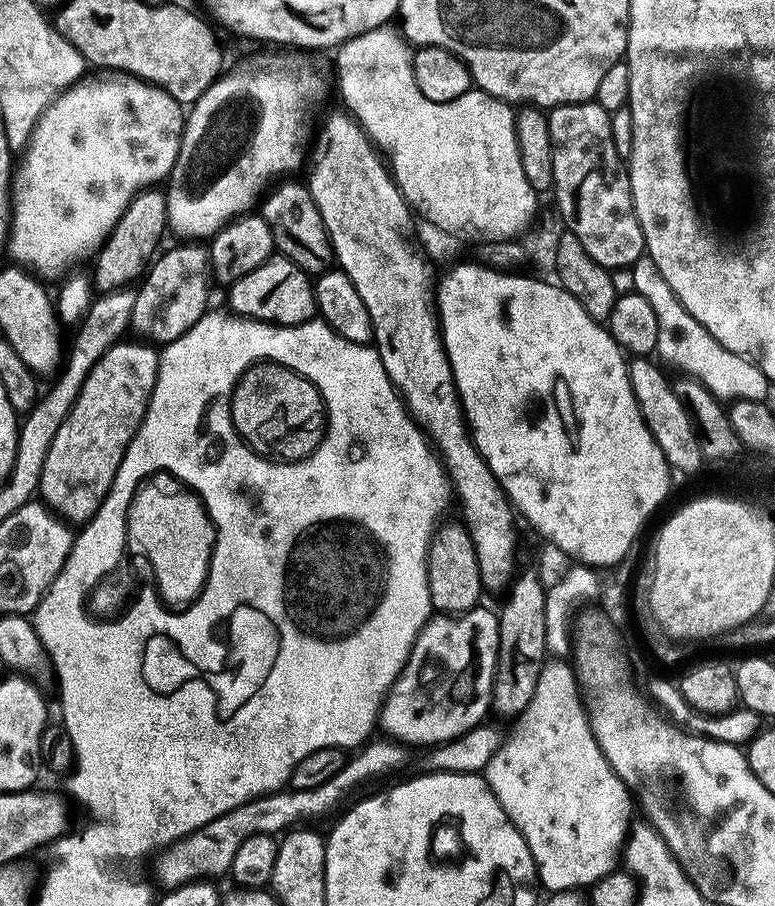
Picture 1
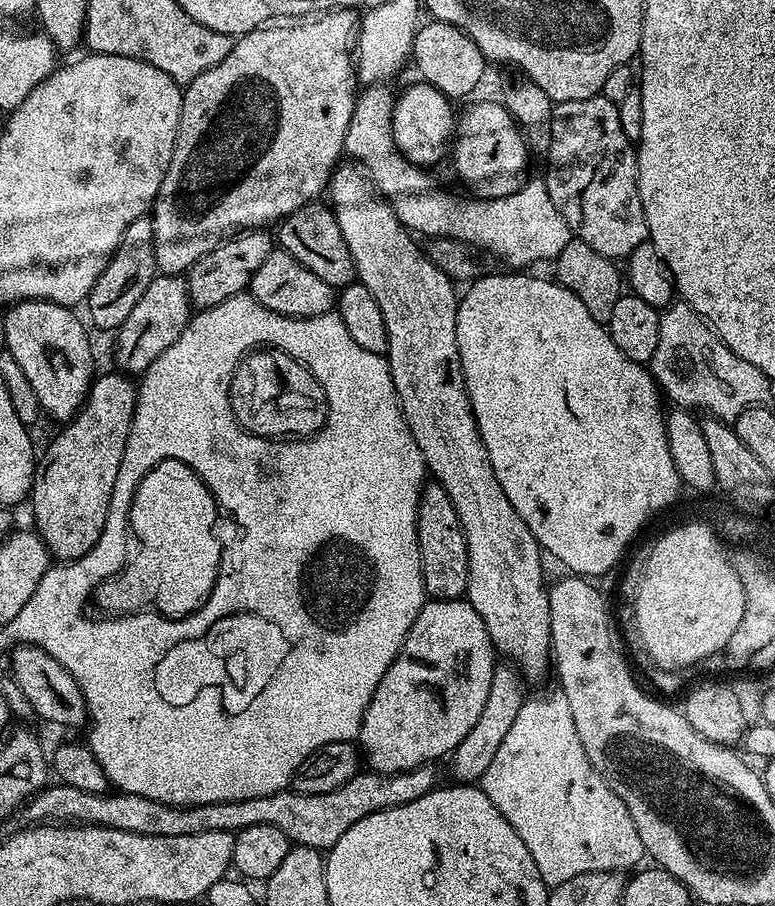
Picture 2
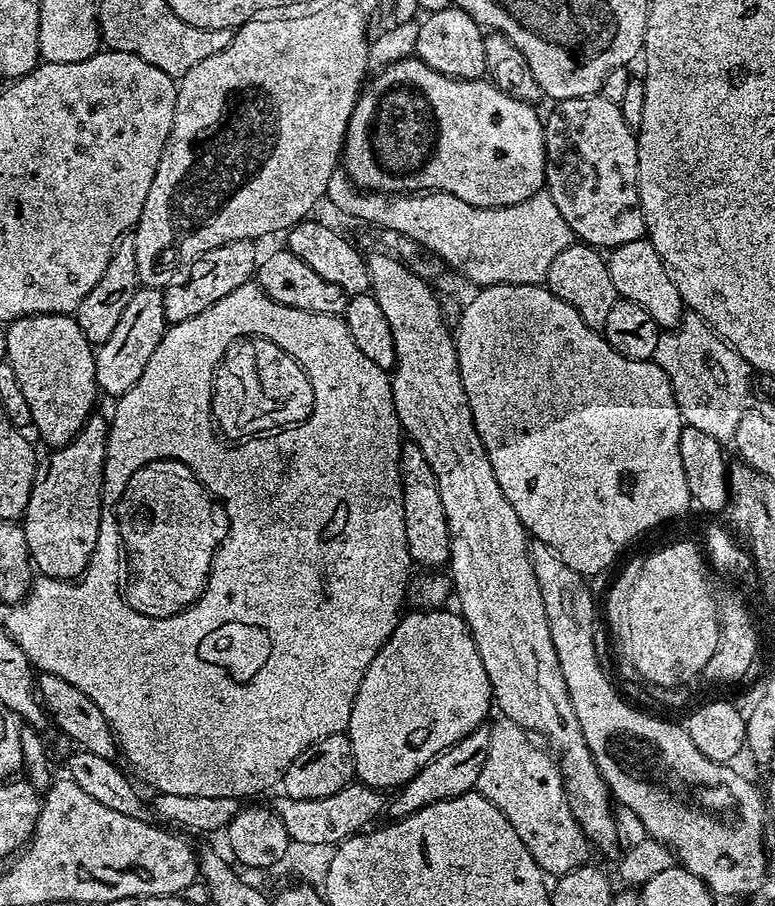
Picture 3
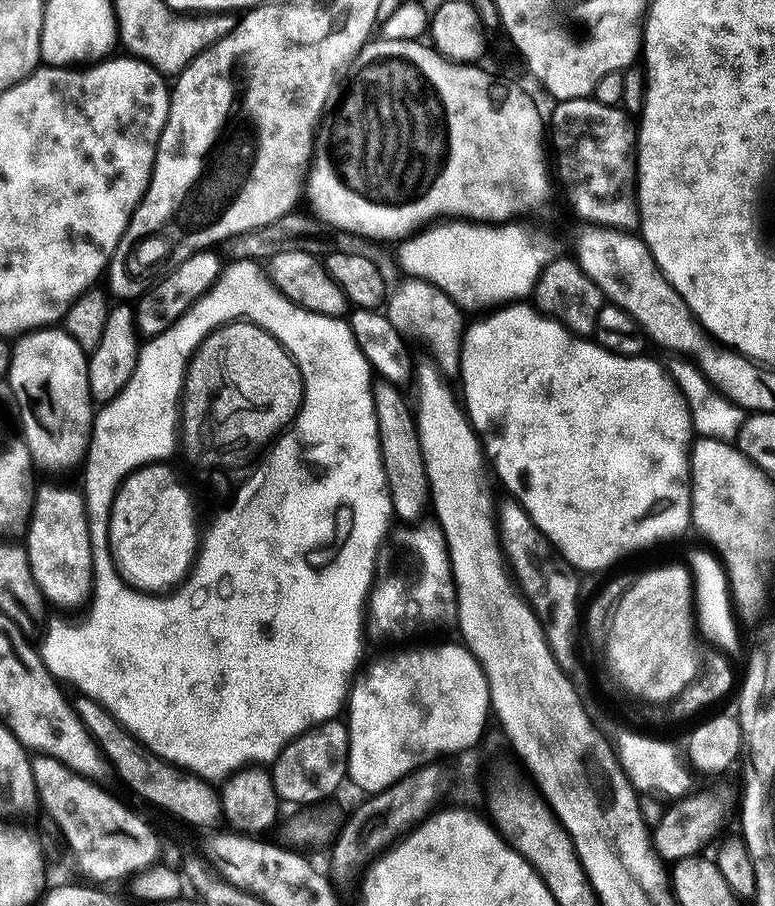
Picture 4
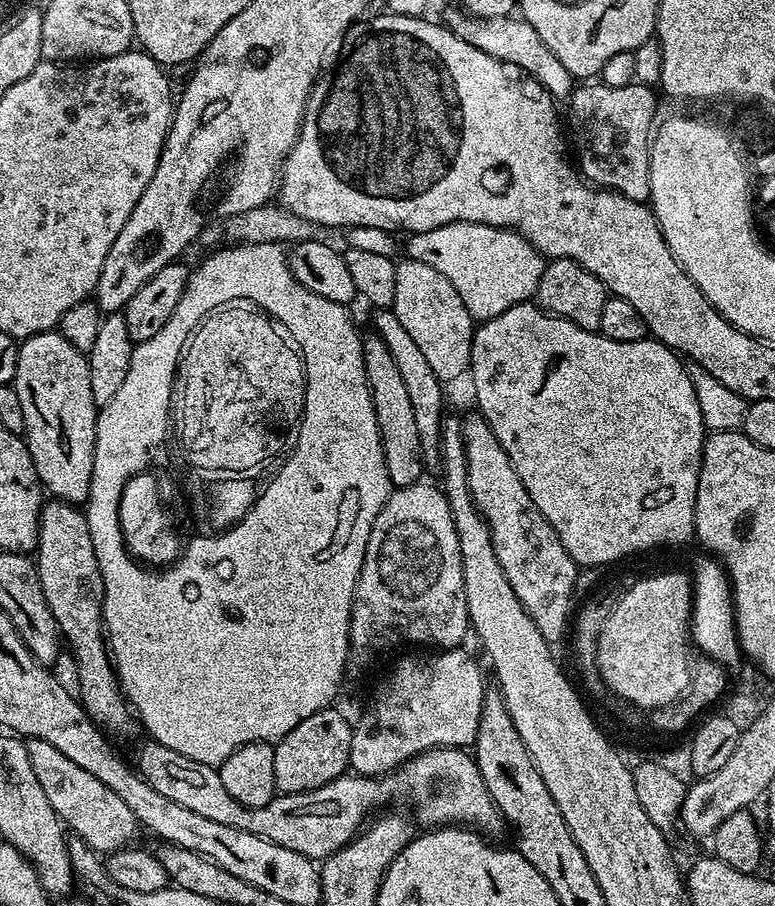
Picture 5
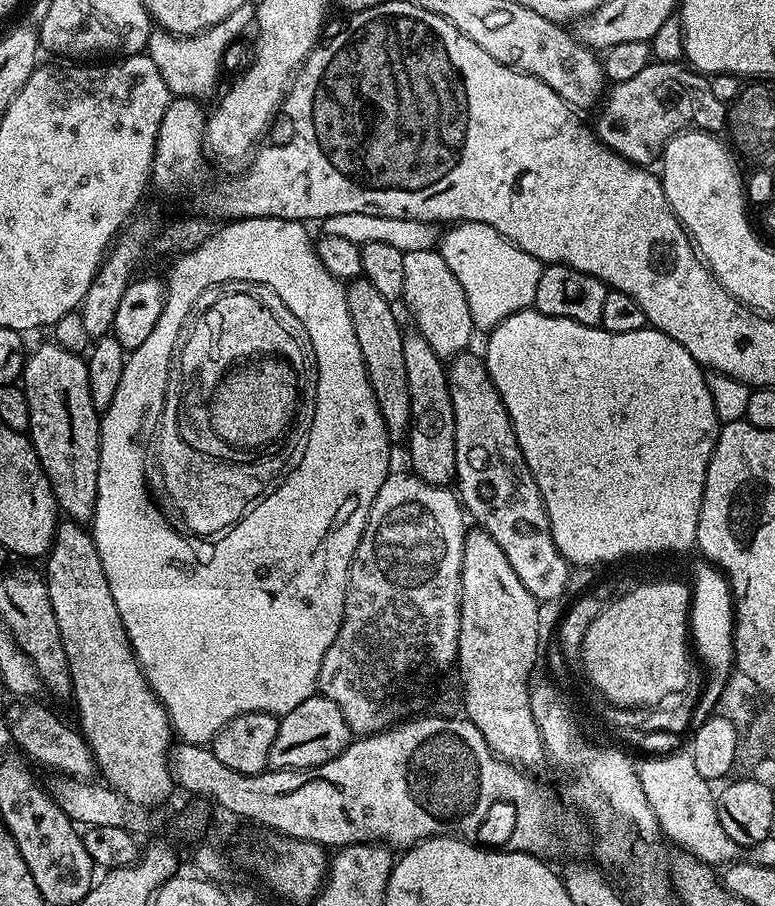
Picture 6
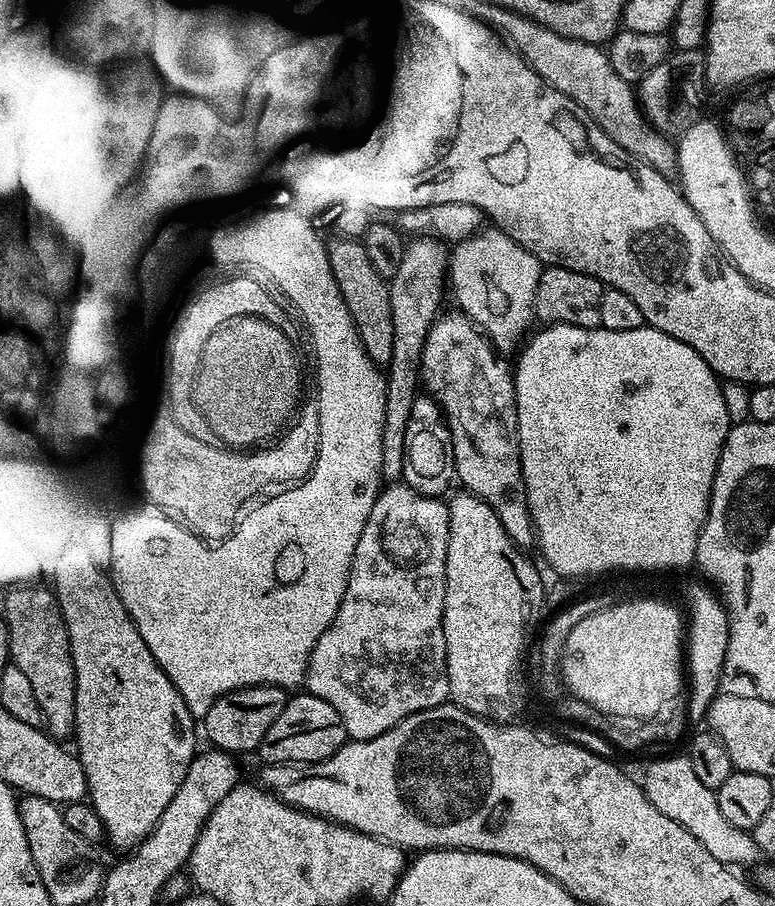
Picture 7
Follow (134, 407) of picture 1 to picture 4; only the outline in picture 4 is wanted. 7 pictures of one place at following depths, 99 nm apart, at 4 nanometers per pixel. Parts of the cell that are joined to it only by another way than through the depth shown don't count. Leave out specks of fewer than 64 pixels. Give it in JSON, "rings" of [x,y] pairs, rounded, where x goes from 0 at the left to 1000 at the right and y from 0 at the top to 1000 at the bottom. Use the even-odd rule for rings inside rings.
{"rings":[[[53,533],[46,540],[46,552],[41,556],[41,574],[36,578],[34,588],[34,604],[36,607],[36,619],[41,626],[44,638],[49,642],[49,647],[54,651],[58,663],[66,664],[68,668],[79,667],[83,671],[93,671],[97,667],[103,667],[108,661],[117,659],[121,653],[121,632],[119,629],[119,599],[116,598],[116,585],[114,584],[114,560],[108,556],[108,549],[102,542],[98,543],[93,539],[76,539],[72,534]]]}

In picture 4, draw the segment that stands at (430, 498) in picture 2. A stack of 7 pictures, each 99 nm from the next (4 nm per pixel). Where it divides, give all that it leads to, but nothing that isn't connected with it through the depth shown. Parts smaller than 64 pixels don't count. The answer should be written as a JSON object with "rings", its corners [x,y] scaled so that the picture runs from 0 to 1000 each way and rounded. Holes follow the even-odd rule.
{"rings":[[[494,417],[486,418],[480,425],[493,514],[498,523],[506,563],[512,575],[539,573],[546,567],[547,561],[550,565],[555,556],[550,510],[545,506],[545,492],[537,474],[534,450],[533,447],[529,448],[521,443],[516,432],[512,425]]]}

